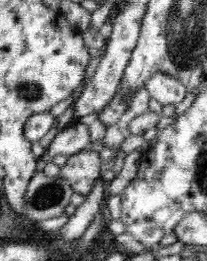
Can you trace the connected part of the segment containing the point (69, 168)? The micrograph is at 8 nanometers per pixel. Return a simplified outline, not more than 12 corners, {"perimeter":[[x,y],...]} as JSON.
{"perimeter":[[85,149],[67,159],[60,176],[87,195],[101,177],[99,153]]}

